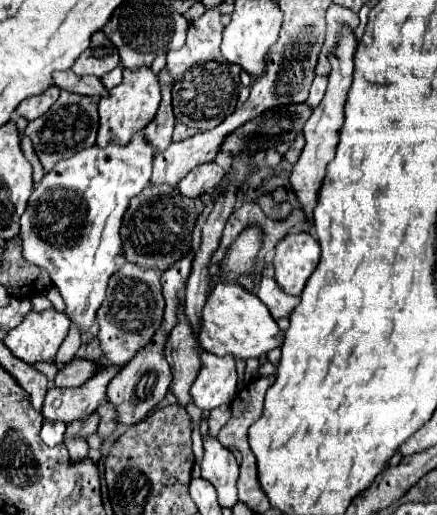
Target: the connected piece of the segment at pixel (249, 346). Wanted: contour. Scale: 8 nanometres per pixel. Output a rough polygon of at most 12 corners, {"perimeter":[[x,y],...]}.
{"perimeter":[[237,284],[209,294],[199,344],[215,356],[261,358],[285,332]]}

